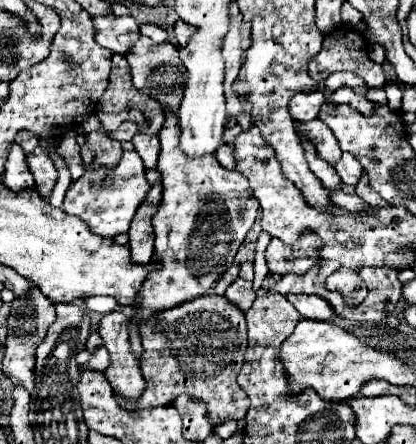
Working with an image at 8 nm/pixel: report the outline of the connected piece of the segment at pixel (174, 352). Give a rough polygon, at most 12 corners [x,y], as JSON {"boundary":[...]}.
{"boundary":[[205,294],[139,328],[143,410],[189,394],[247,416],[245,312]]}

